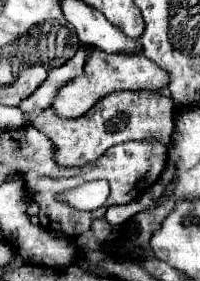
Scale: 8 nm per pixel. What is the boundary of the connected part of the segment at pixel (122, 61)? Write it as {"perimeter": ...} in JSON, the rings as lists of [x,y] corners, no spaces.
{"perimeter":[[[86,46],[86,70],[82,76],[74,78],[70,84],[60,88],[58,96],[54,98],[52,106],[54,110],[64,118],[78,118],[86,114],[100,98],[104,98],[110,92],[118,90],[160,90],[162,86],[168,86],[170,76],[160,66],[156,66],[150,58],[146,58],[142,52],[138,54],[110,54],[102,52],[100,48]]]}

